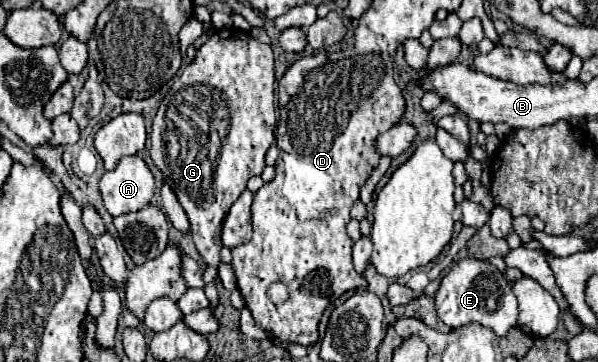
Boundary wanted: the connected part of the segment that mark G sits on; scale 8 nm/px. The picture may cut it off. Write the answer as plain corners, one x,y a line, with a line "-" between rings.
238,28
232,30
216,30
212,38
198,48
196,58
186,66
178,80
174,80
170,92
166,94
154,124
152,124
152,160
164,174
164,180
176,192
182,208
190,220
192,240
206,260
204,272
204,292
212,302
212,308
218,302
218,292
214,288
214,280
220,264
222,250
222,224
236,202
236,198
246,190
248,178
262,174
264,156
268,148
274,144
274,128
276,128
276,112
274,112
274,56
268,44
258,42
248,32

